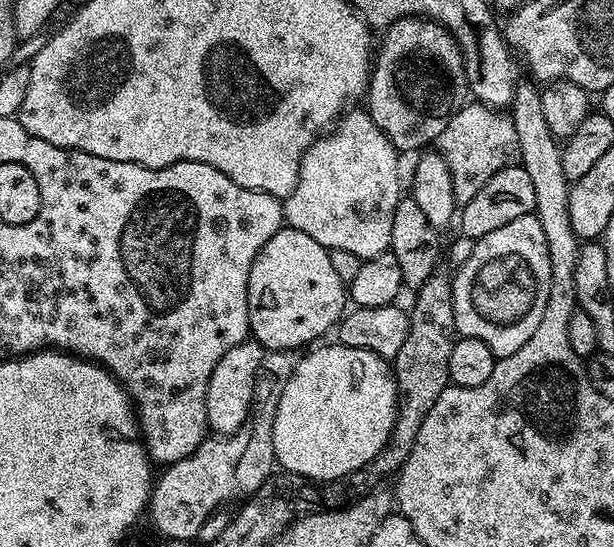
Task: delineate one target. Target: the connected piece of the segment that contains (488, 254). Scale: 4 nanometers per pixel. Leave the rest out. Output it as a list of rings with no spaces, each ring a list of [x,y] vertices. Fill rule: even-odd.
[[[534,213],[512,219],[512,223],[477,238],[472,255],[452,277],[459,334],[488,343],[495,358],[520,351],[540,324],[544,307],[548,307],[551,279],[548,239],[544,239],[544,227],[540,227]]]

